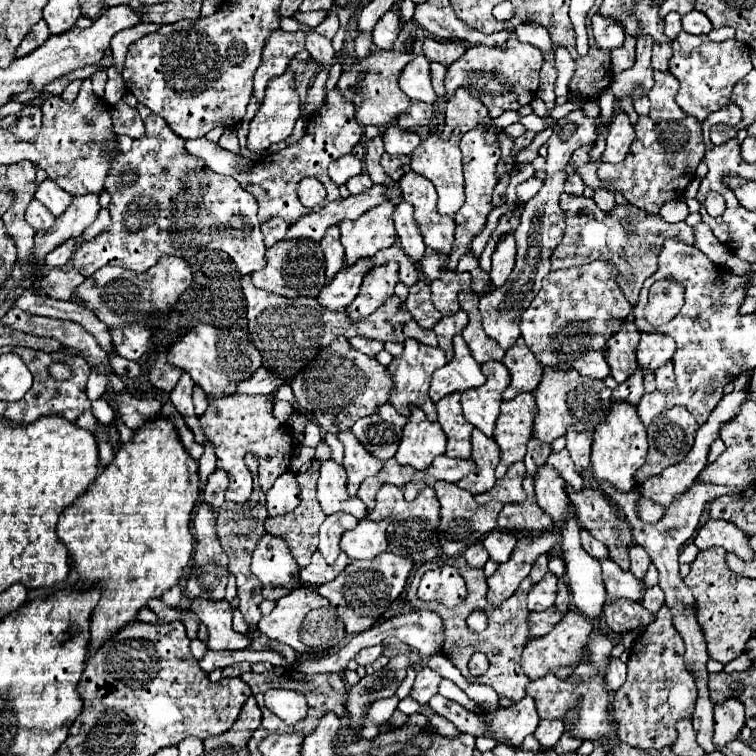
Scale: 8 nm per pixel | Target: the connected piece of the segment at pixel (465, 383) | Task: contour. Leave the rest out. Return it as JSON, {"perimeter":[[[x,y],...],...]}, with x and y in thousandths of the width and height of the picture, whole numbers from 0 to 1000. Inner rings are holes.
{"perimeter":[[[602,444],[599,447],[599,458],[602,458],[602,471],[594,481],[589,481],[586,487],[573,492],[570,500],[570,529],[578,532],[591,521],[599,519],[615,519],[620,513],[631,513],[636,508],[642,508],[642,497],[636,492],[636,481],[628,479],[628,474],[620,466],[620,458],[615,455],[612,444]]]}

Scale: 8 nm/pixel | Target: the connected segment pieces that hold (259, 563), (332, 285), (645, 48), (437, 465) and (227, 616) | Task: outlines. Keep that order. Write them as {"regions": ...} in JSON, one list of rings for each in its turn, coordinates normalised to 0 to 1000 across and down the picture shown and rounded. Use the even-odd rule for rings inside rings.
{"regions":[[[[348,706],[340,717],[332,757],[348,775],[382,775],[385,770],[396,770],[396,749],[380,720],[358,706]]],[[[485,341],[470,347],[467,352],[462,352],[456,357],[448,357],[443,362],[443,368],[422,386],[419,399],[427,407],[435,407],[438,413],[456,410],[475,389],[475,378],[480,373],[480,365],[488,357],[491,357],[491,344],[485,344]]],[[[861,48],[843,50],[843,82],[837,90],[813,98],[806,116],[816,132],[840,130],[840,119],[848,116],[853,124],[864,116],[864,90],[861,90]]],[[[586,601],[586,603],[578,603],[565,622],[552,624],[552,627],[546,630],[546,635],[538,638],[538,643],[536,643],[536,661],[544,664],[557,646],[573,643],[578,635],[607,638],[615,627],[626,624],[626,619],[628,619],[626,608],[594,606],[594,603],[589,603],[589,601]]],[[[255,791],[253,810],[274,828],[276,860],[321,860],[332,849],[324,839],[313,839],[306,831],[306,799],[298,794],[274,794],[274,791]]]]}

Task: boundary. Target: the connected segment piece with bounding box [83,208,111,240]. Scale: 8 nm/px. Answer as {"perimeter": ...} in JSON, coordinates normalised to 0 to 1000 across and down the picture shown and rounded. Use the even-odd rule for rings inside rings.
{"perimeter":[[[134,275],[128,291],[126,291],[118,302],[112,302],[112,307],[110,307],[110,317],[126,317],[126,315],[128,315],[131,310],[136,310],[144,299],[147,299],[144,278],[142,278],[142,275]]]}

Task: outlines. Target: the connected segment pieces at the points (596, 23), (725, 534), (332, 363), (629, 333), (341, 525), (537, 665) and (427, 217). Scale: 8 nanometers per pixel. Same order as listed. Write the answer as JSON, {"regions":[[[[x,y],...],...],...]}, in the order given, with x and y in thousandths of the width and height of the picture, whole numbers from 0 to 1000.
{"regions":[[[[787,19],[782,29],[784,29],[784,48],[790,56],[790,63],[795,63],[795,66],[821,63],[824,50],[827,50],[821,32],[811,32],[811,26],[798,24],[792,19]]],[[[935,688],[917,712],[925,728],[954,722],[983,741],[996,741],[996,728],[988,722],[988,714],[991,709],[985,704],[980,704],[972,693],[956,688]]],[[[443,447],[393,495],[393,500],[388,500],[385,513],[396,540],[413,542],[425,567],[446,575],[475,553],[488,550],[507,537],[515,529],[517,508],[520,503],[509,484],[504,484],[496,474],[472,466],[459,447]]],[[[827,423],[824,431],[816,437],[816,444],[806,450],[800,474],[806,476],[808,495],[819,508],[827,505],[843,489],[840,460],[845,455],[845,447],[848,447],[848,439],[840,434],[840,429]]],[[[438,680],[430,685],[430,690],[422,698],[422,730],[427,738],[440,746],[448,735],[448,714],[451,706],[464,701],[472,693],[472,688],[462,680]]],[[[753,807],[745,820],[721,841],[710,844],[710,847],[700,847],[694,860],[692,860],[692,868],[689,868],[689,881],[692,881],[692,889],[700,894],[700,899],[710,899],[716,894],[721,894],[724,889],[731,889],[737,892],[739,897],[755,892],[755,886],[771,876],[771,868],[776,865],[774,862],[774,854],[776,854],[776,844],[779,839],[787,833],[787,823],[782,817],[774,817],[769,810],[763,807]]],[[[541,225],[528,238],[528,249],[533,265],[546,270],[549,275],[549,291],[554,296],[562,323],[575,333],[594,336],[599,323],[599,310],[602,310],[602,291],[597,286],[583,286],[578,280],[575,246],[565,235],[557,235],[552,228]]]]}

